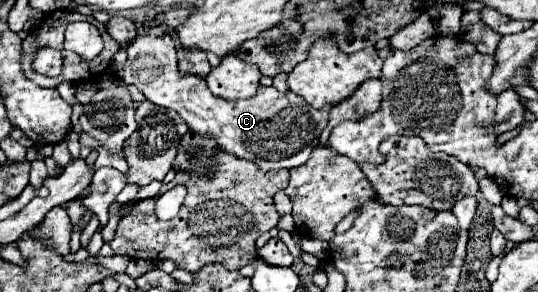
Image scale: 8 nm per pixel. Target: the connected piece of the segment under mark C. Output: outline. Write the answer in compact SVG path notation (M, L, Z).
M158 26L134 36L126 44L126 52L128 62L122 70L126 84L138 86L152 104L176 110L192 130L198 134L208 134L226 152L250 160L262 170L290 170L302 166L310 158L314 146L318 146L318 138L328 124L332 106L316 110L302 102L302 98L298 98L294 92L278 92L274 86L260 86L254 98L234 102L226 102L224 98L210 94L204 80L180 74L176 44L170 32Z

